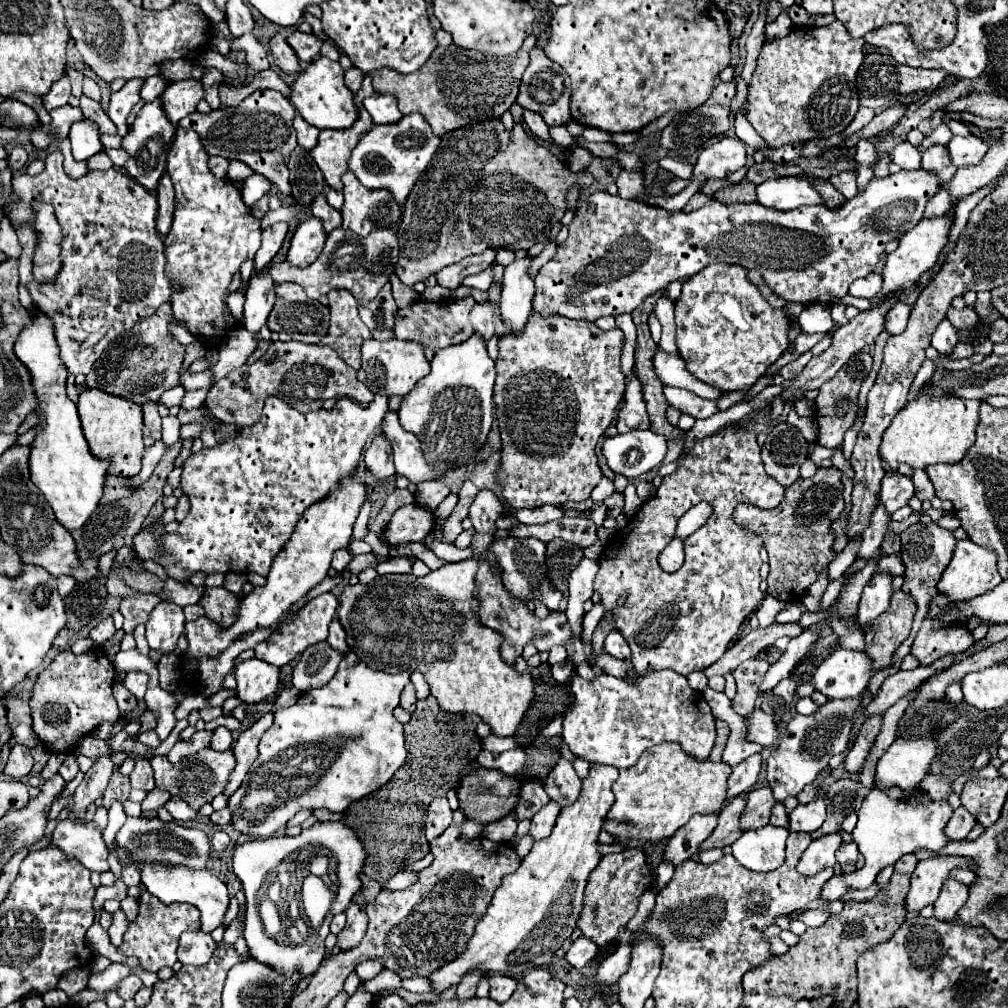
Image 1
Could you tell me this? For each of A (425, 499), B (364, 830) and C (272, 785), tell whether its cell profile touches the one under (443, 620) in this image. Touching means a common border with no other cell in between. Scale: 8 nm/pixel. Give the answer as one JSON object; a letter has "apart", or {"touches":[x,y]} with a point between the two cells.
{"A":"apart","B":{"touches":[454,712]},"C":{"touches":[374,668]}}

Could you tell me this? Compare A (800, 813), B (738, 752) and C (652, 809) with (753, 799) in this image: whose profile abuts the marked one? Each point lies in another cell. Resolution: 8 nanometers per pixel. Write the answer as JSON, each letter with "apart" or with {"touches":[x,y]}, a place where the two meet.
{"A":"apart","B":"apart","C":"apart"}

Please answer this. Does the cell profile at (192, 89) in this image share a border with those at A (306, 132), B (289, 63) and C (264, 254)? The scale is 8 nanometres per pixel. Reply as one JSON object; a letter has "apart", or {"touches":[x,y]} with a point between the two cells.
{"A":"apart","B":"apart","C":"apart"}

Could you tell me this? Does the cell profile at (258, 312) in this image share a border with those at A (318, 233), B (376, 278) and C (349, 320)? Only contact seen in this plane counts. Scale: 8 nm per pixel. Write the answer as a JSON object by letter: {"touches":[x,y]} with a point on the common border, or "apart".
{"A":"apart","B":{"touches":[271,275]},"C":"apart"}

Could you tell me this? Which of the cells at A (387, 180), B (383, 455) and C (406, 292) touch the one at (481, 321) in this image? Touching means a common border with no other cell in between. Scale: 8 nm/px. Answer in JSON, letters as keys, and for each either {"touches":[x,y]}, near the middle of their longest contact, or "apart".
{"A":"apart","B":"apart","C":"apart"}

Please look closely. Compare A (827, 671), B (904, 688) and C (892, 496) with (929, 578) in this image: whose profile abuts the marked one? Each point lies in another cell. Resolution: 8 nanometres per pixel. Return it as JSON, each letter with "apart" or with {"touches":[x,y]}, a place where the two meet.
{"A":{"touches":[871,678]},"B":{"touches":[884,680]},"C":"apart"}

